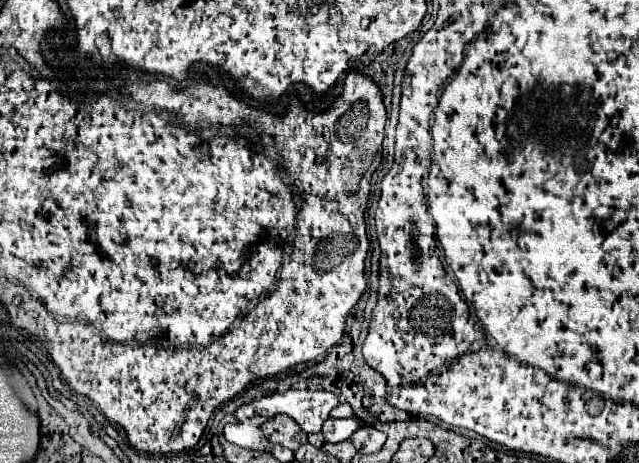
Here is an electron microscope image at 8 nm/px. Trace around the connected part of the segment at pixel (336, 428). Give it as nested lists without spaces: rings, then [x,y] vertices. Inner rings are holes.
[[[357,415],[347,417],[347,419],[327,419],[323,425],[323,437],[329,443],[339,443],[339,441],[349,439],[361,425],[363,421]]]

